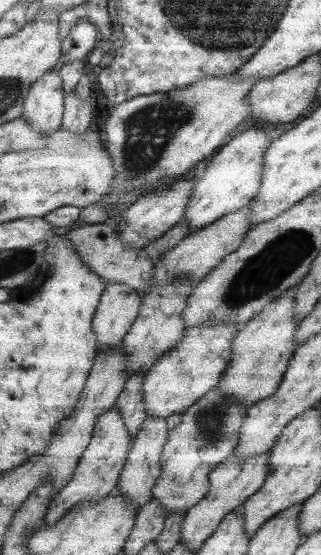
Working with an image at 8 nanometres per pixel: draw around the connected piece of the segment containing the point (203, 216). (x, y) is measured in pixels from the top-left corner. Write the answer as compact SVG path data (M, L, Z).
M251 127L237 134L219 153L213 154L206 172L195 178L193 194L181 219L188 224L189 234L207 228L227 213L236 212L250 203L264 183L265 152L268 151L269 143L272 142L265 131Z

